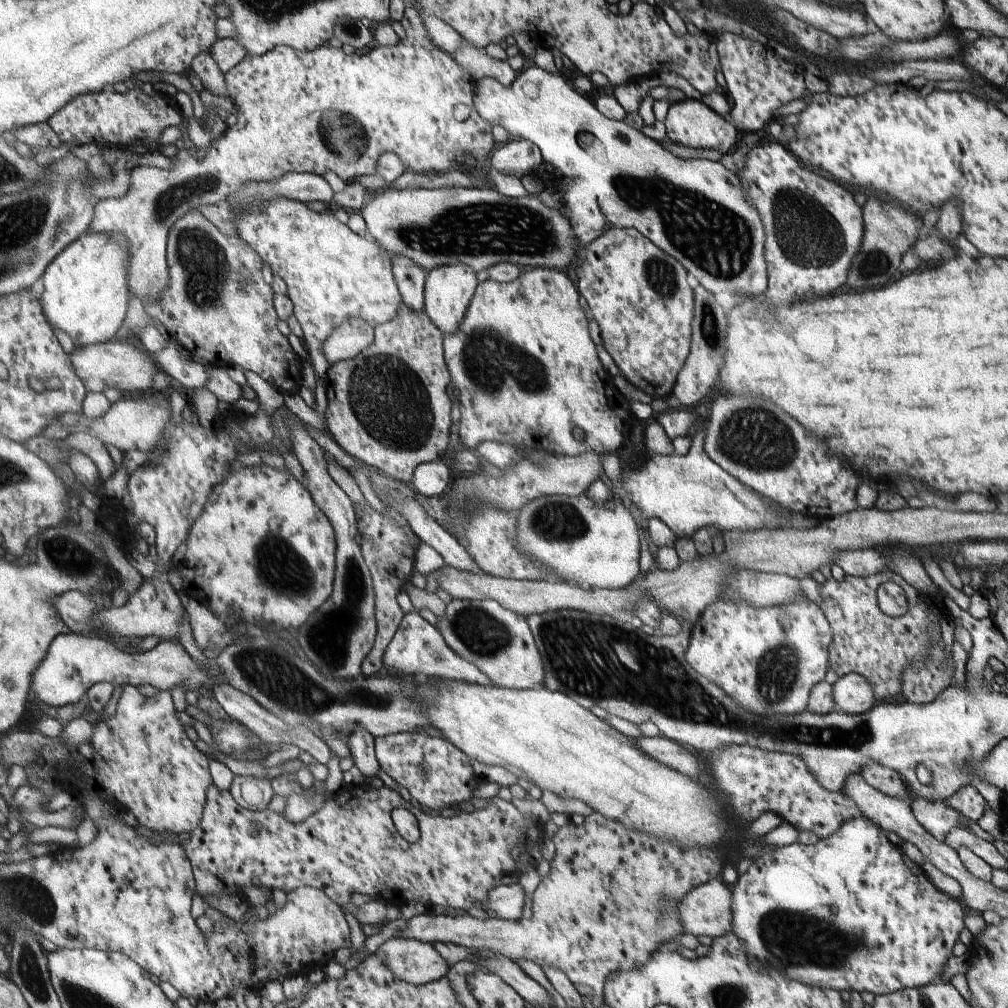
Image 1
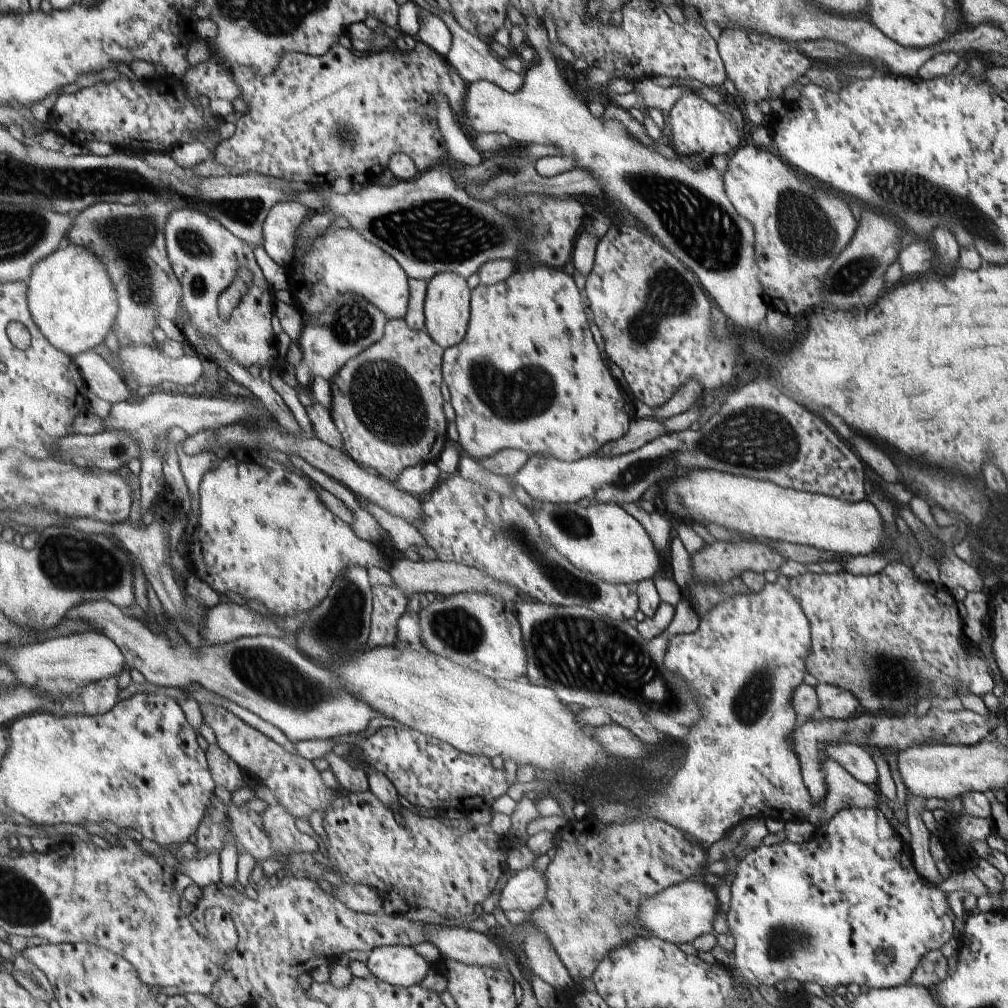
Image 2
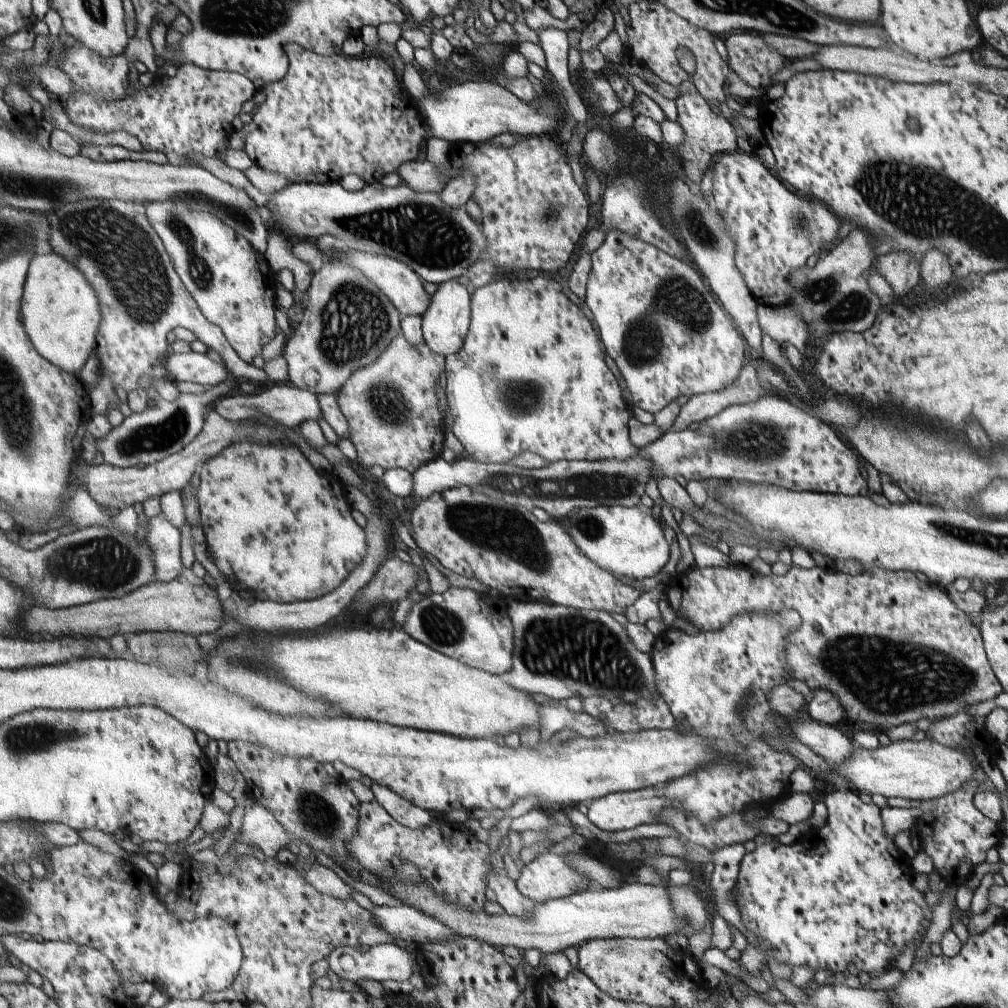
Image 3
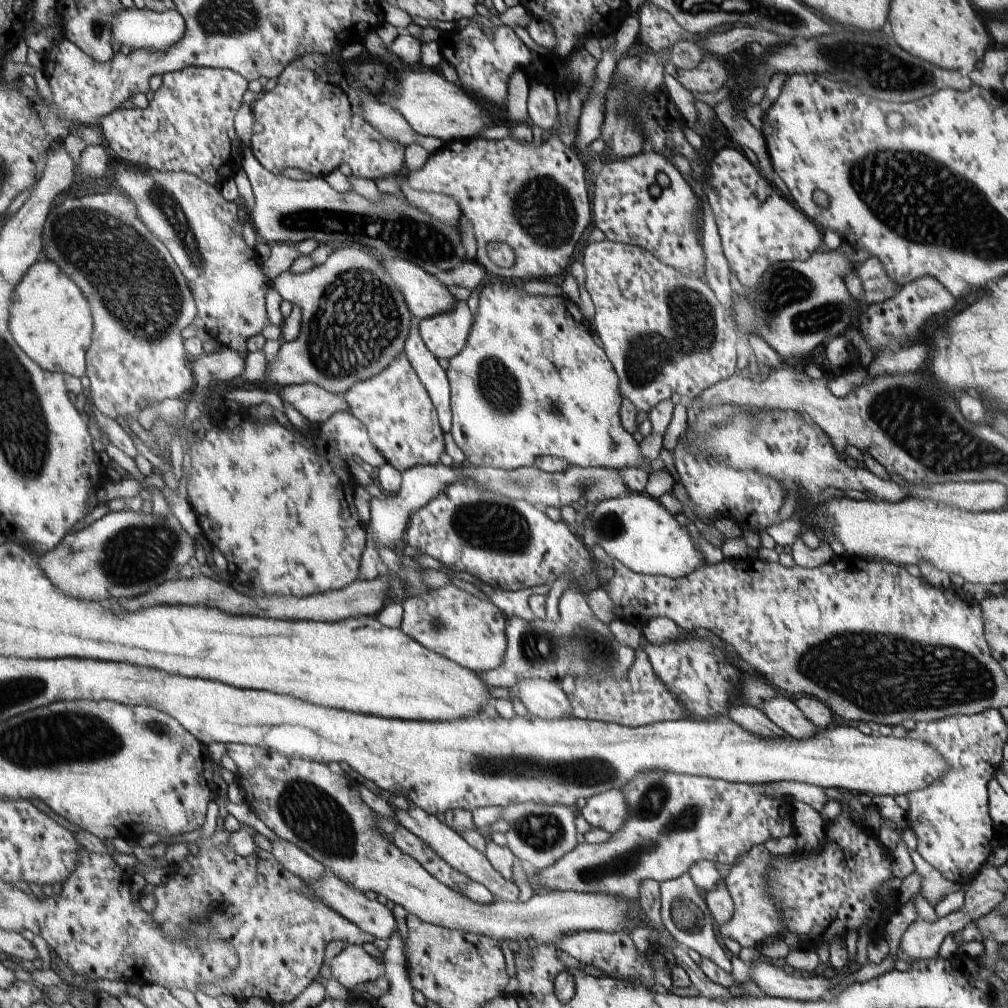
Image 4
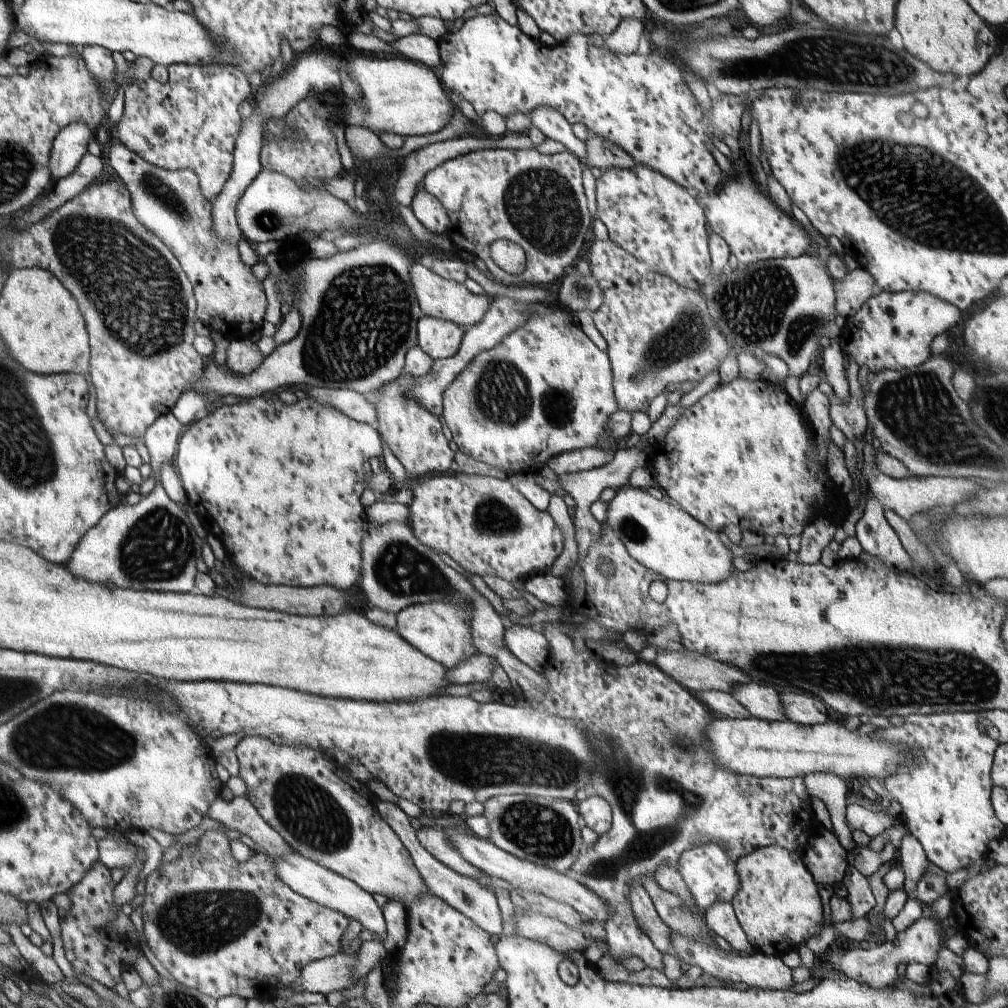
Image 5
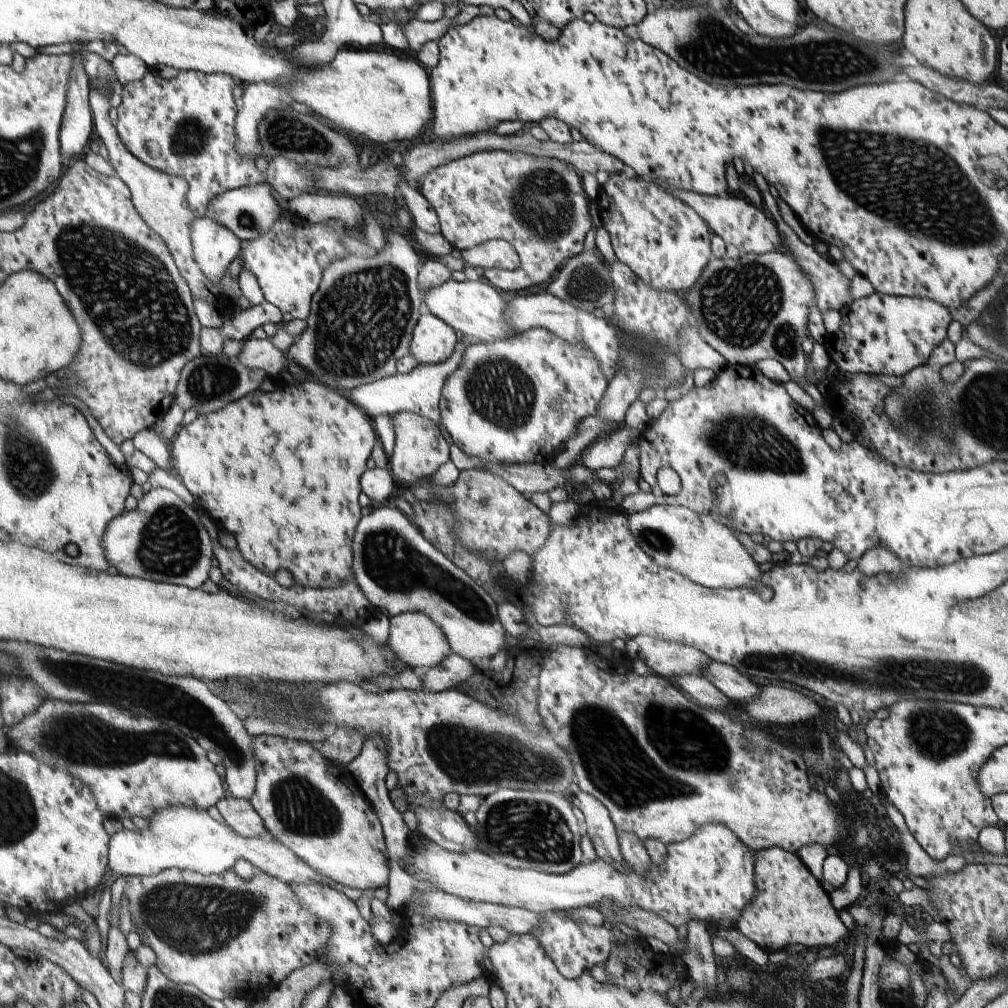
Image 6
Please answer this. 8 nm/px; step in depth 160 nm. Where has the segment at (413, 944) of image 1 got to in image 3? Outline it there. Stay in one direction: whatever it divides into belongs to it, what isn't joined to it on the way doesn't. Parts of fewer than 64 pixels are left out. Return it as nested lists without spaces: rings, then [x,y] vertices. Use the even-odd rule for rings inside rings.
[[[384,943],[376,947],[370,947],[368,952],[360,952],[358,948],[336,947],[328,956],[329,968],[331,968],[340,979],[351,980],[353,983],[358,980],[396,980],[404,982],[412,976],[412,958],[408,951],[396,943]]]

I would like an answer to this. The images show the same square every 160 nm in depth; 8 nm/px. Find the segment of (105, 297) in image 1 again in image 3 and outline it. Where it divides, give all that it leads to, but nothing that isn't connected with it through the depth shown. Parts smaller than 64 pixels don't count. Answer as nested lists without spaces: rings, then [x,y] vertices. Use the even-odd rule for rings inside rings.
[[[53,252],[32,256],[21,300],[21,319],[34,348],[46,360],[77,374],[94,352],[102,313],[96,291],[81,269]]]

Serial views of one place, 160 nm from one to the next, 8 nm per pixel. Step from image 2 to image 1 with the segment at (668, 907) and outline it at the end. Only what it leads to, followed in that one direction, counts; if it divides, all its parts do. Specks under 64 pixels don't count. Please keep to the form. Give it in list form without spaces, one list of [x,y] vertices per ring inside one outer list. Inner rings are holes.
[[[722,878],[692,889],[679,904],[683,930],[694,936],[719,937],[731,930],[733,890]]]

